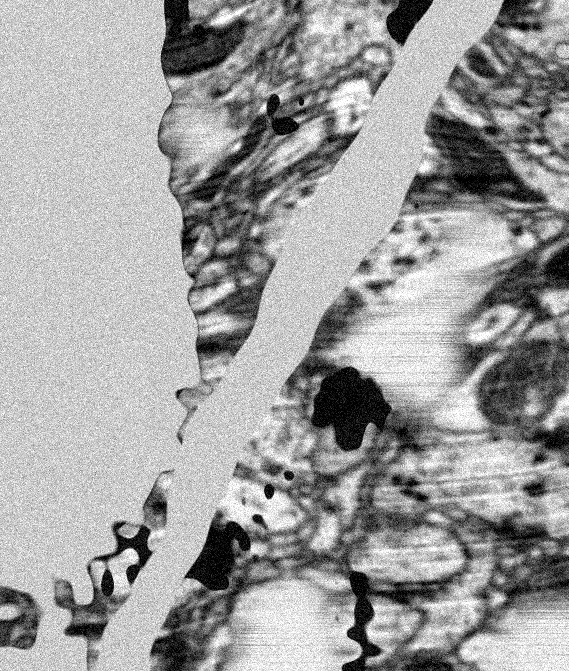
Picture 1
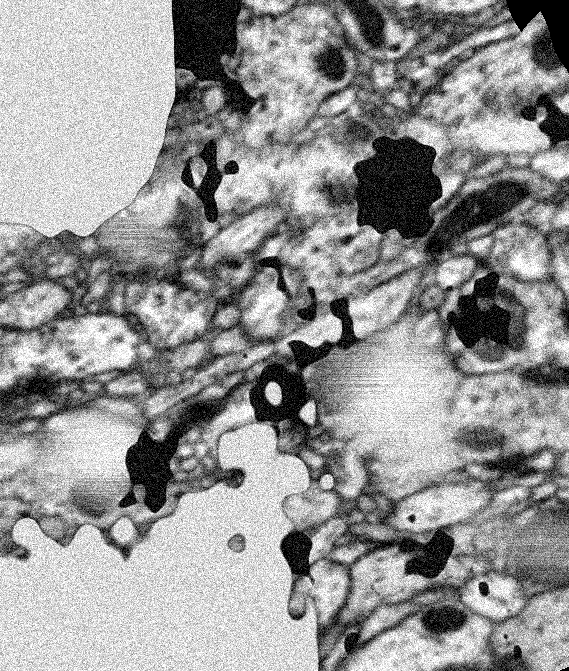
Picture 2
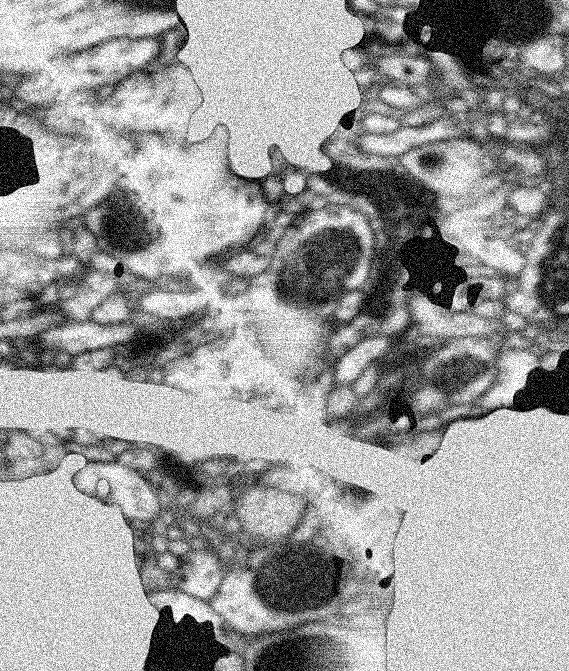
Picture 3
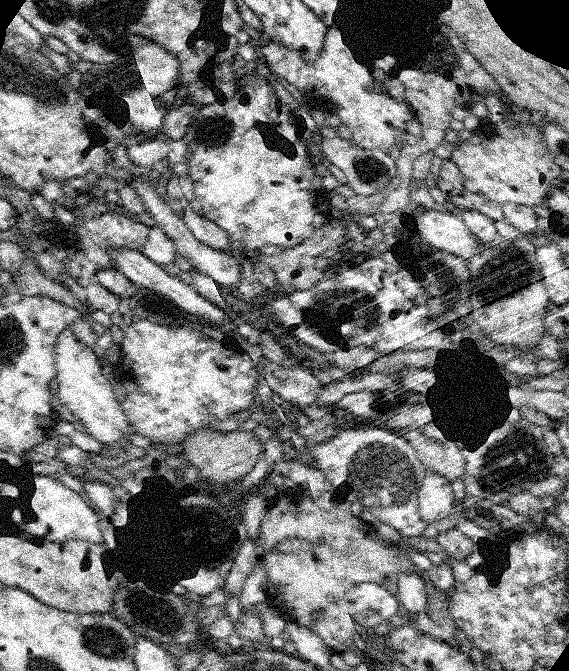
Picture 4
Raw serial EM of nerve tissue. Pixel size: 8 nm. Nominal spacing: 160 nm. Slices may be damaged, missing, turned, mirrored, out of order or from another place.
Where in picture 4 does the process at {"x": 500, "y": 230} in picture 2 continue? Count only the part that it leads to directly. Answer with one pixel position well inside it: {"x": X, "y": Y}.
{"x": 435, "y": 497}

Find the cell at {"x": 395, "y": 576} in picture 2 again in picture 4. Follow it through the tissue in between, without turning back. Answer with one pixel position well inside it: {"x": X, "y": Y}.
{"x": 82, "y": 577}

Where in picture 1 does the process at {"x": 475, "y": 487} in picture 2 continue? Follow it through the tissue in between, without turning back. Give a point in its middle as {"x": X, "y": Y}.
{"x": 402, "y": 550}

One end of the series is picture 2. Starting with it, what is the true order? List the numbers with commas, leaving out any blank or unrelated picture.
2, 1, 4, 3

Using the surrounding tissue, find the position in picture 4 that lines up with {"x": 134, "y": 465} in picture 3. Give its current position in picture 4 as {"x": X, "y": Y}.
{"x": 100, "y": 351}

